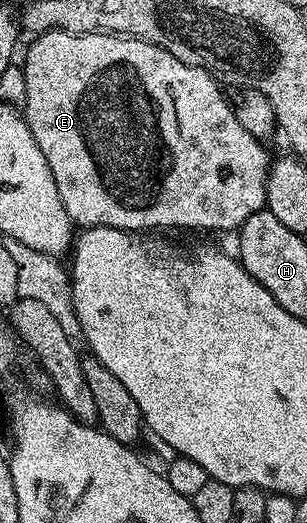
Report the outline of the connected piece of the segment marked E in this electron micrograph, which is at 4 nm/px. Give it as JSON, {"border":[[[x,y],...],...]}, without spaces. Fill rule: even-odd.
{"border":[[[48,30],[45,34],[31,39],[28,51],[24,54],[22,65],[26,76],[26,104],[22,113],[30,132],[54,172],[54,184],[58,184],[58,196],[66,208],[66,216],[77,227],[105,226],[119,230],[152,232],[155,226],[185,226],[188,230],[232,230],[239,231],[240,225],[254,212],[265,209],[266,184],[270,157],[264,151],[265,143],[250,136],[242,124],[238,124],[228,103],[221,83],[208,71],[178,60],[161,46],[155,46],[141,38],[129,38],[123,34],[75,34],[65,30]]]}

